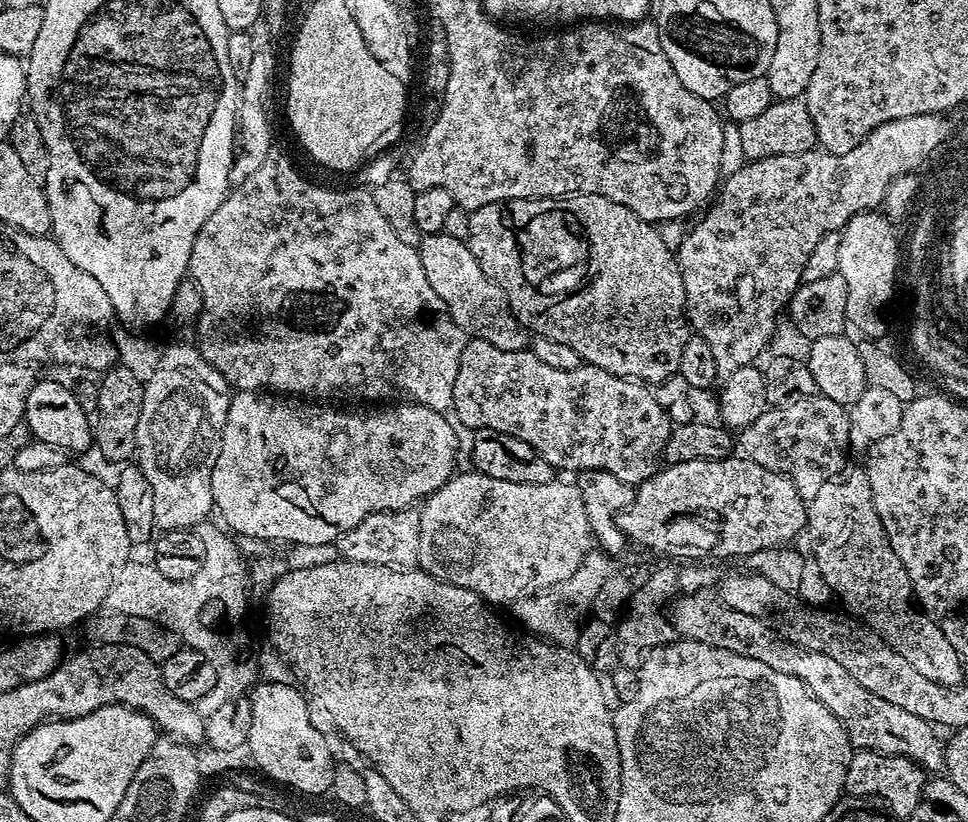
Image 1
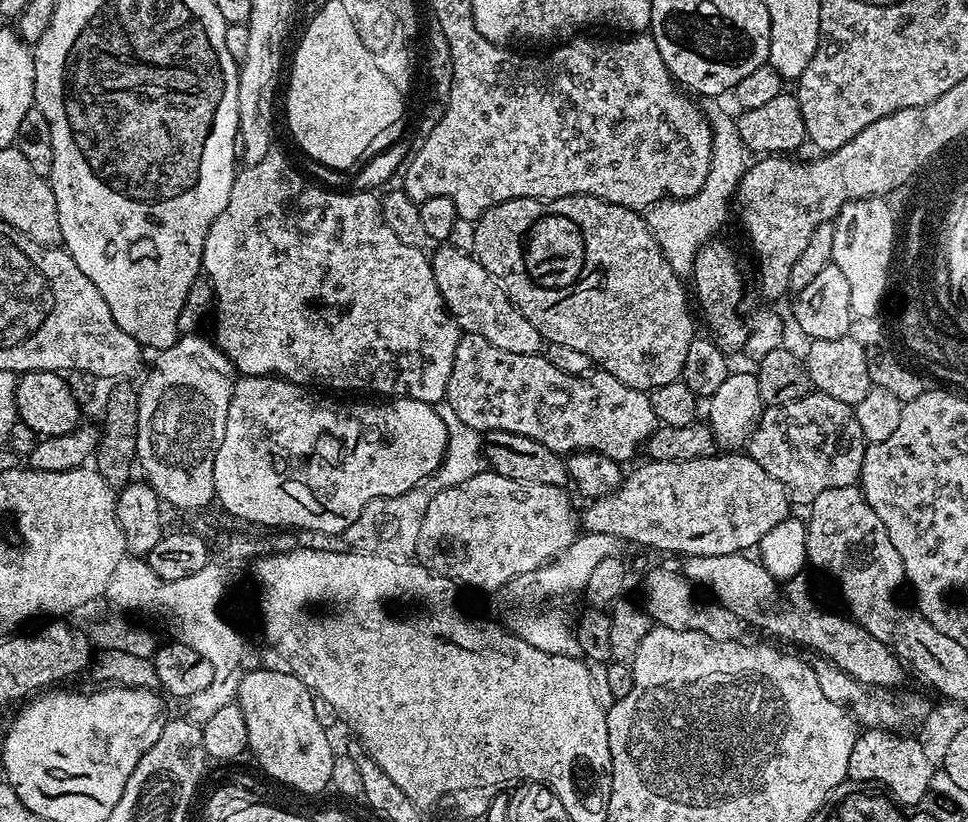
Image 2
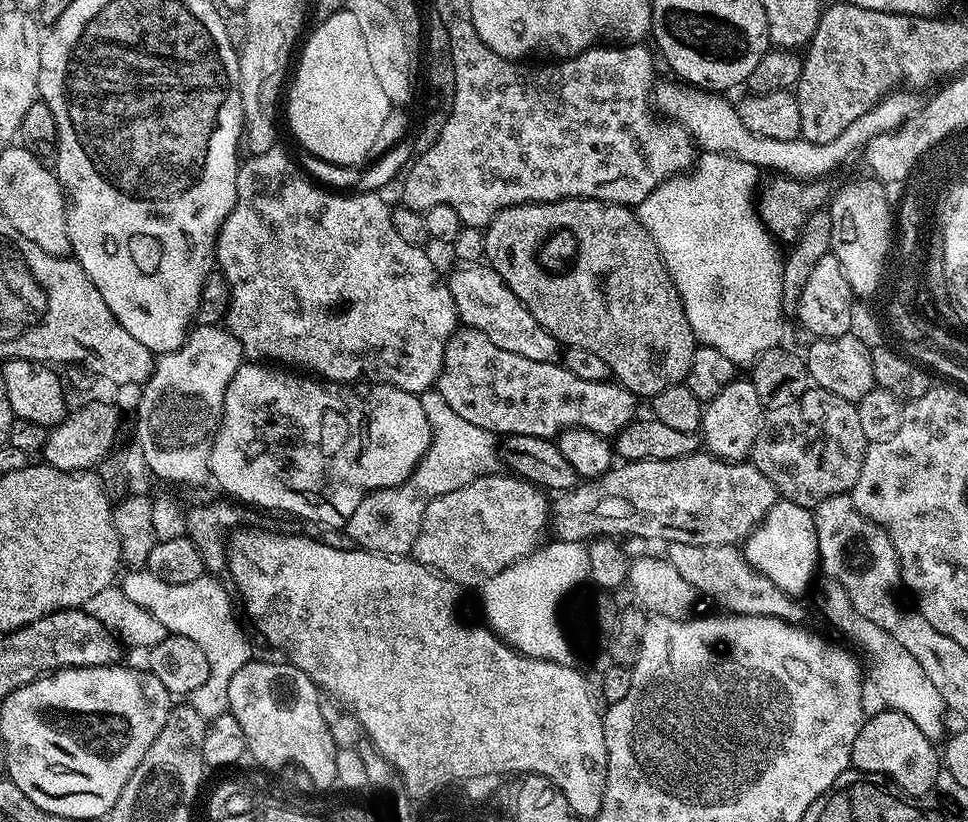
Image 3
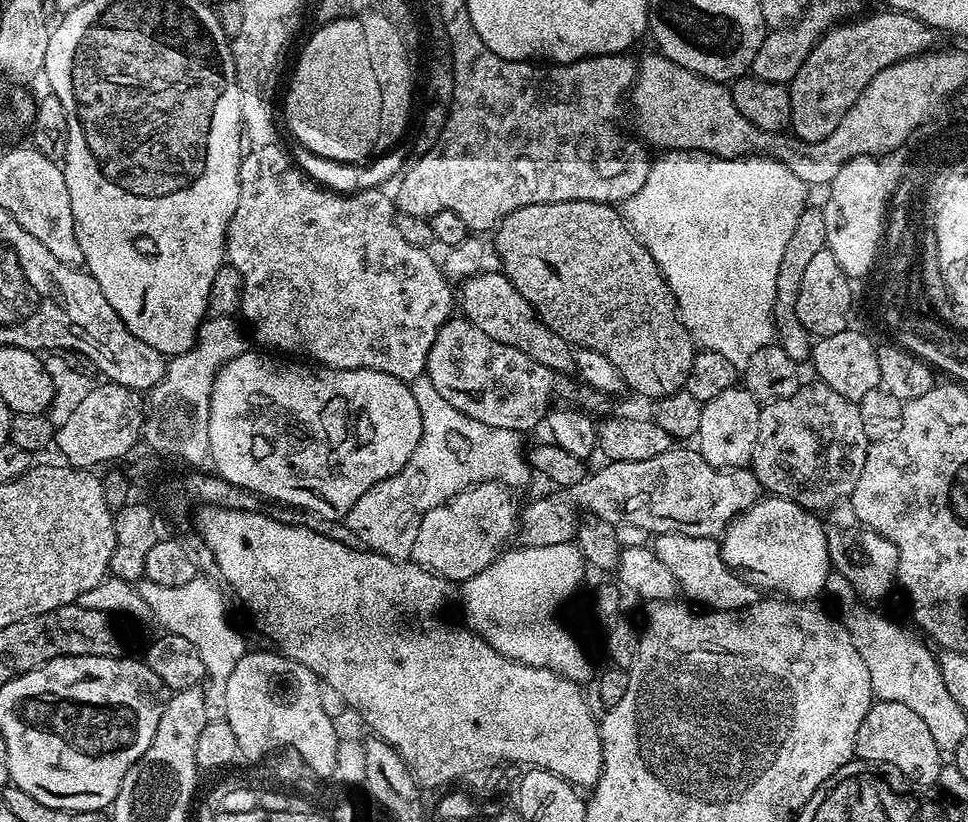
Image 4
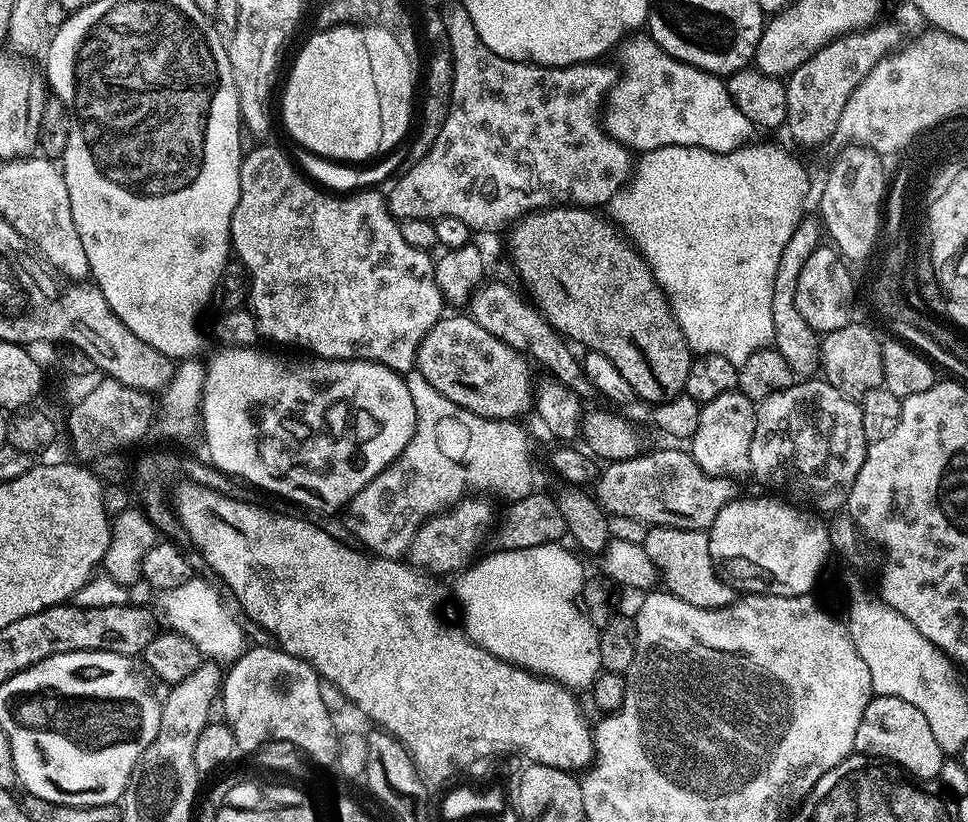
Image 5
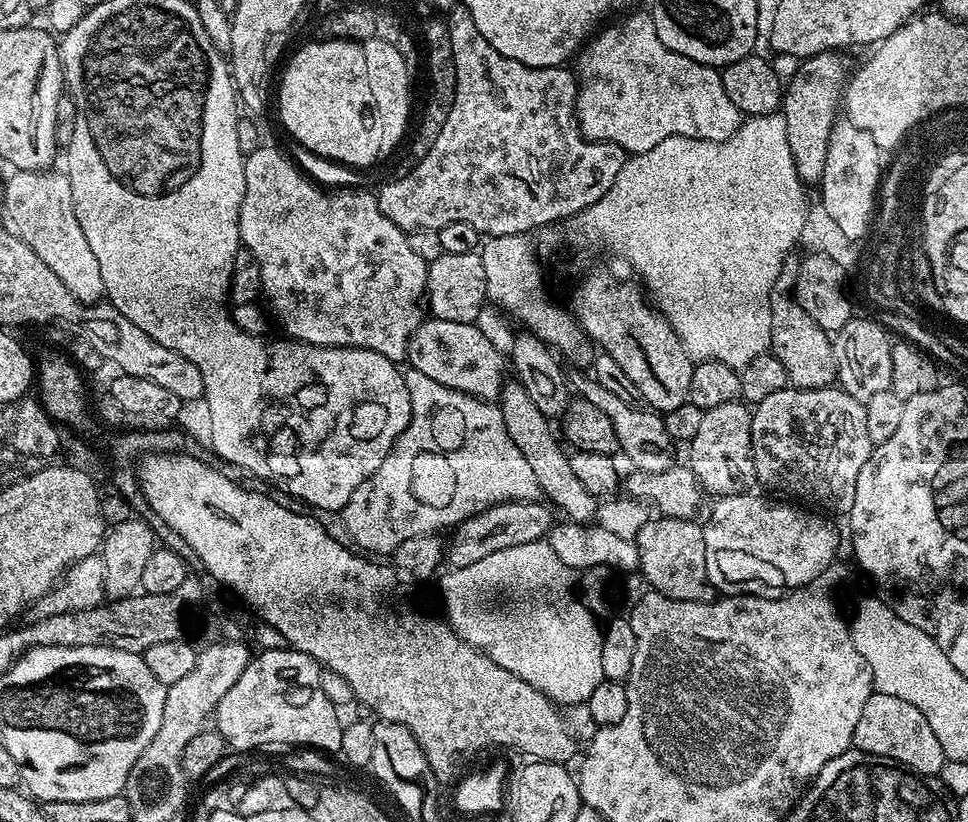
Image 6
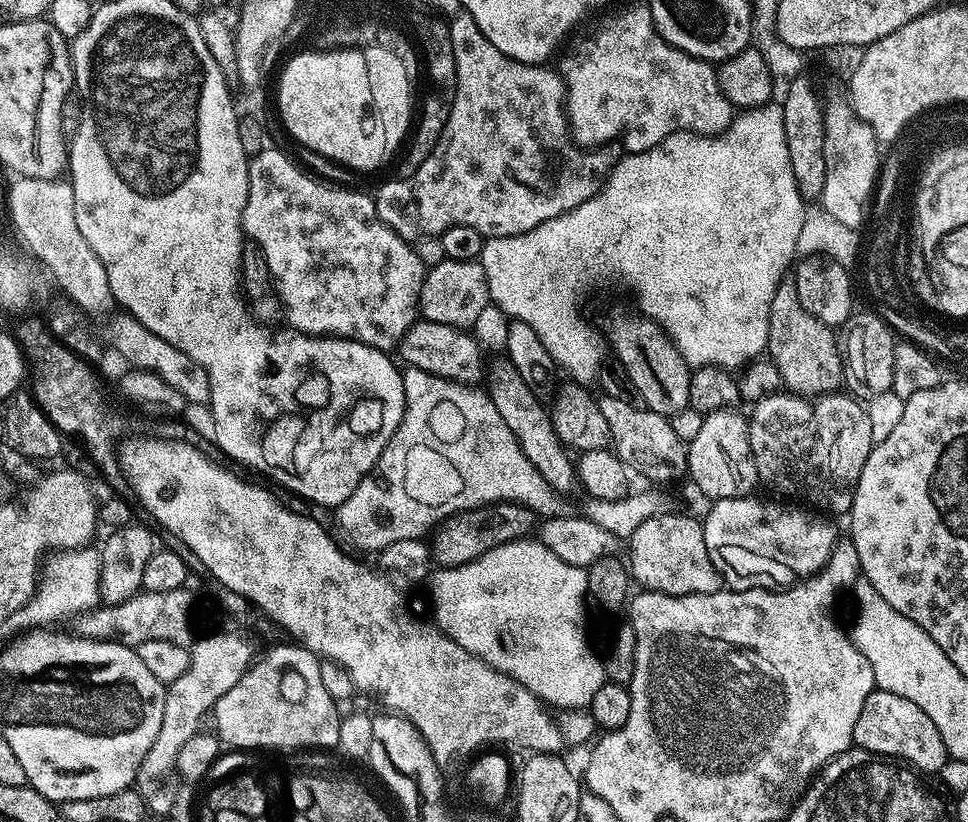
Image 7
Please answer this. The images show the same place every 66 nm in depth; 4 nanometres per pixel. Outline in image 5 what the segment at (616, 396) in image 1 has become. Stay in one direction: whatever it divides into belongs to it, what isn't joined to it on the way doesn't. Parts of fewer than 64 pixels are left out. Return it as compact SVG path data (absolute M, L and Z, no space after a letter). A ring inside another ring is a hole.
M448 314L441 318L440 321L430 329L426 334L426 338L422 338L422 342L416 351L416 363L414 368L415 371L420 372L422 378L426 378L426 382L430 382L430 386L434 386L434 390L438 390L438 394L442 394L444 398L450 398L452 402L458 402L460 406L479 416L485 416L491 420L507 420L512 422L520 418L516 416L522 415L527 408L529 411L529 409L533 407L534 385L532 386L532 376L528 373L527 363L529 364L529 361L525 359L521 353L517 352L516 349L510 347L506 342L494 338L494 334L490 334L490 330L482 330L482 326L478 326L478 322L474 322L471 315L464 314L464 316L451 316L451 314Z

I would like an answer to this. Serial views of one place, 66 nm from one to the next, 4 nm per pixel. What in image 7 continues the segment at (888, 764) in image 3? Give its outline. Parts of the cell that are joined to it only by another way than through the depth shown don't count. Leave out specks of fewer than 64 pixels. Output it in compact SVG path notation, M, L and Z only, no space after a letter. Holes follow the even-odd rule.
M874 690L868 695L862 714L858 714L858 722L854 722L852 738L855 747L865 748L885 758L895 758L921 773L939 773L941 766L950 758L942 742L942 734L938 734L938 726L930 722L926 710L914 706L914 702L907 698L898 698L898 694L889 692Z

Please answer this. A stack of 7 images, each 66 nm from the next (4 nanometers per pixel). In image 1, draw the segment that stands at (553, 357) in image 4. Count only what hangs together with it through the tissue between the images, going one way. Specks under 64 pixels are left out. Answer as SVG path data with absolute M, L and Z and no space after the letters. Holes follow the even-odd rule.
M429 232L421 235L418 251L422 258L422 270L430 282L434 294L446 302L446 310L458 322L458 326L469 337L490 342L498 350L522 352L529 347L530 333L510 310L504 292L478 266L478 258L470 254L467 243L450 238L443 232Z

